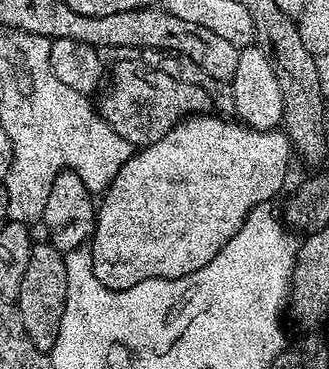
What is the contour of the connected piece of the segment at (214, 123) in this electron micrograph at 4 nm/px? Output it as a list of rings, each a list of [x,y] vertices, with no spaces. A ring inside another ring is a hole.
[[[209,112],[190,116],[185,121],[178,122],[173,126],[171,132],[167,132],[167,136],[163,136],[163,140],[155,140],[155,144],[140,147],[129,157],[127,164],[123,164],[123,168],[119,168],[115,180],[111,180],[111,184],[103,192],[102,198],[105,199],[102,202],[100,199],[99,205],[96,207],[97,224],[93,228],[91,249],[95,276],[99,284],[103,284],[109,290],[126,290],[143,280],[152,278],[182,278],[195,272],[197,267],[203,264],[211,264],[211,260],[215,260],[219,248],[223,248],[223,244],[227,244],[231,240],[231,236],[235,236],[239,232],[239,228],[243,228],[247,216],[253,209],[274,201],[272,198],[280,192],[281,185],[285,182],[285,173],[289,170],[289,154],[291,155],[289,135],[280,129],[250,130],[240,121],[230,120],[225,116],[214,116]]]

